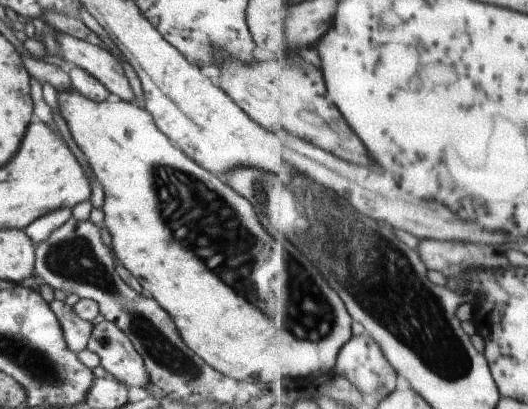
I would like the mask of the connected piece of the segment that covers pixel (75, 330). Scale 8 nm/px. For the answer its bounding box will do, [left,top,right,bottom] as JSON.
[48,298,94,353]

